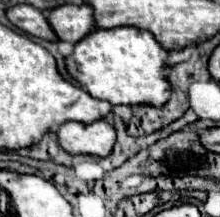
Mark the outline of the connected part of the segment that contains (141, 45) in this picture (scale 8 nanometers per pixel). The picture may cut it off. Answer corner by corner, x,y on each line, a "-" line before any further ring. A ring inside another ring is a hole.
113,27
113,29
93,29
87,37
83,37
77,45
73,55
65,57
67,73
87,89
87,93
95,99
109,101
111,105
163,105
171,93
171,85
167,85
167,79
163,71
167,51
153,39
151,33
141,31
137,27

